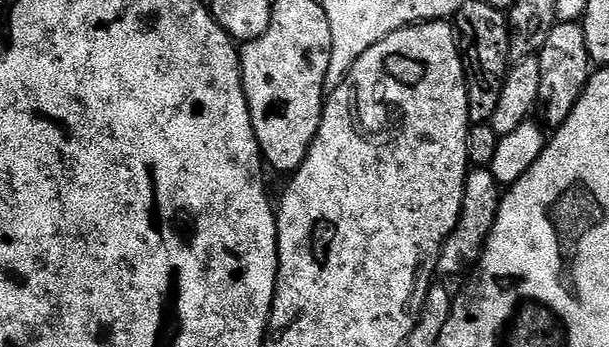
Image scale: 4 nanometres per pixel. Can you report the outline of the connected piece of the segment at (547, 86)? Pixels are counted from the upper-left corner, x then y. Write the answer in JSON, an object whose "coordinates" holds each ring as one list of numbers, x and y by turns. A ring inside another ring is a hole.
{"coordinates":[[556,22,554,29,545,40,545,45,538,53,541,65,541,93,537,115,548,128,557,129,573,113,577,101,583,96,583,90,593,74,591,54,585,45,585,33,582,22]]}

